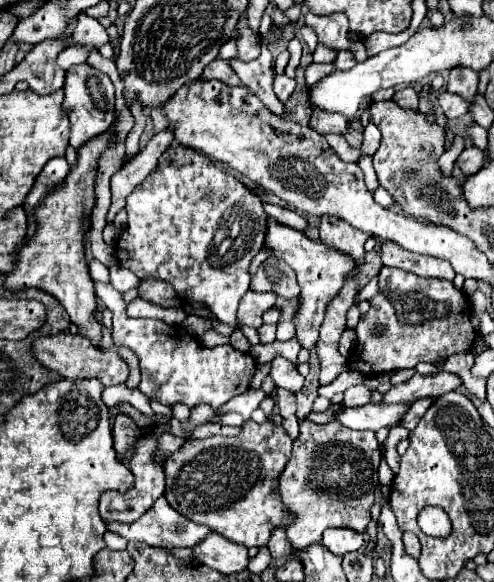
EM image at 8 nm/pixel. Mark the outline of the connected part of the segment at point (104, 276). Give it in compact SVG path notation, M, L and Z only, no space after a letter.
M94 258L90 261L88 267L92 280L98 280L98 282L108 282L108 268L100 261Z

